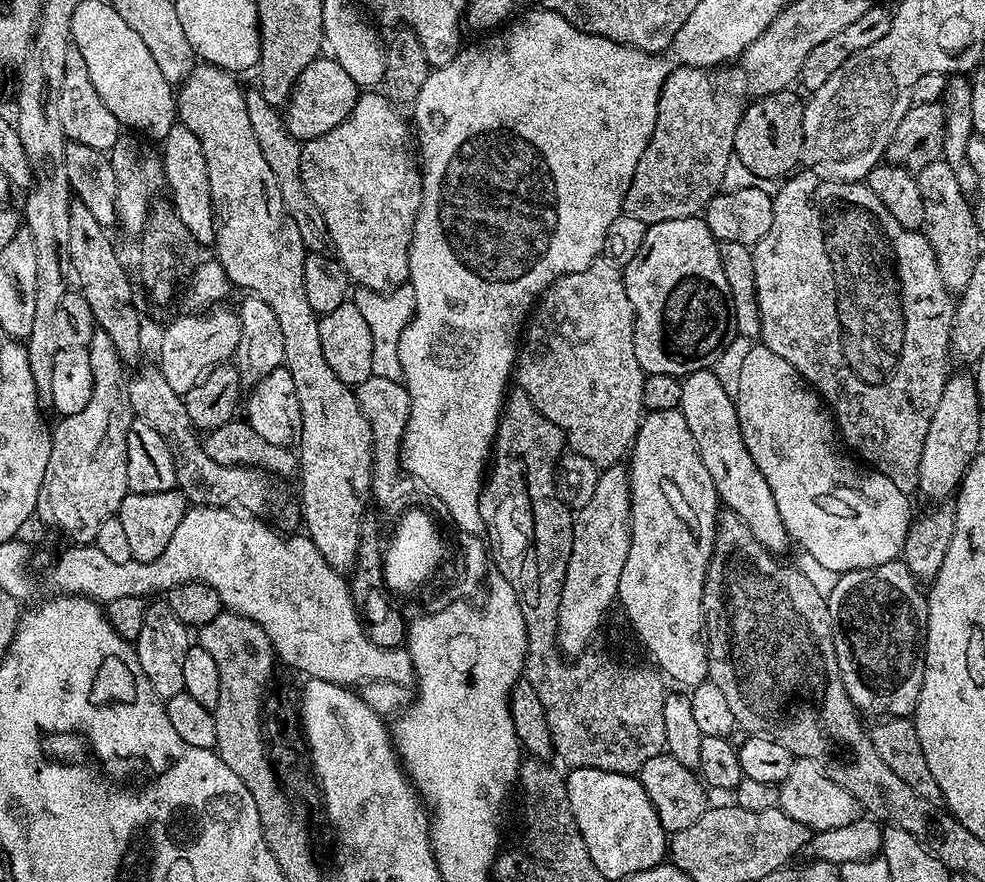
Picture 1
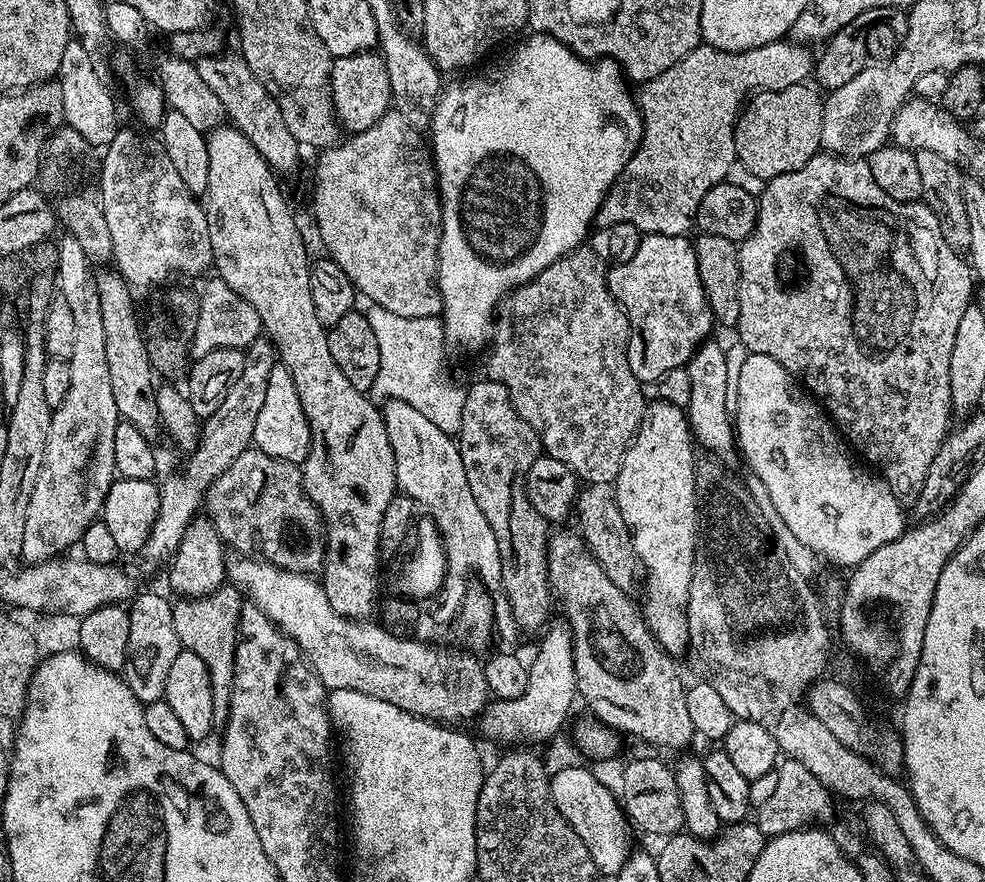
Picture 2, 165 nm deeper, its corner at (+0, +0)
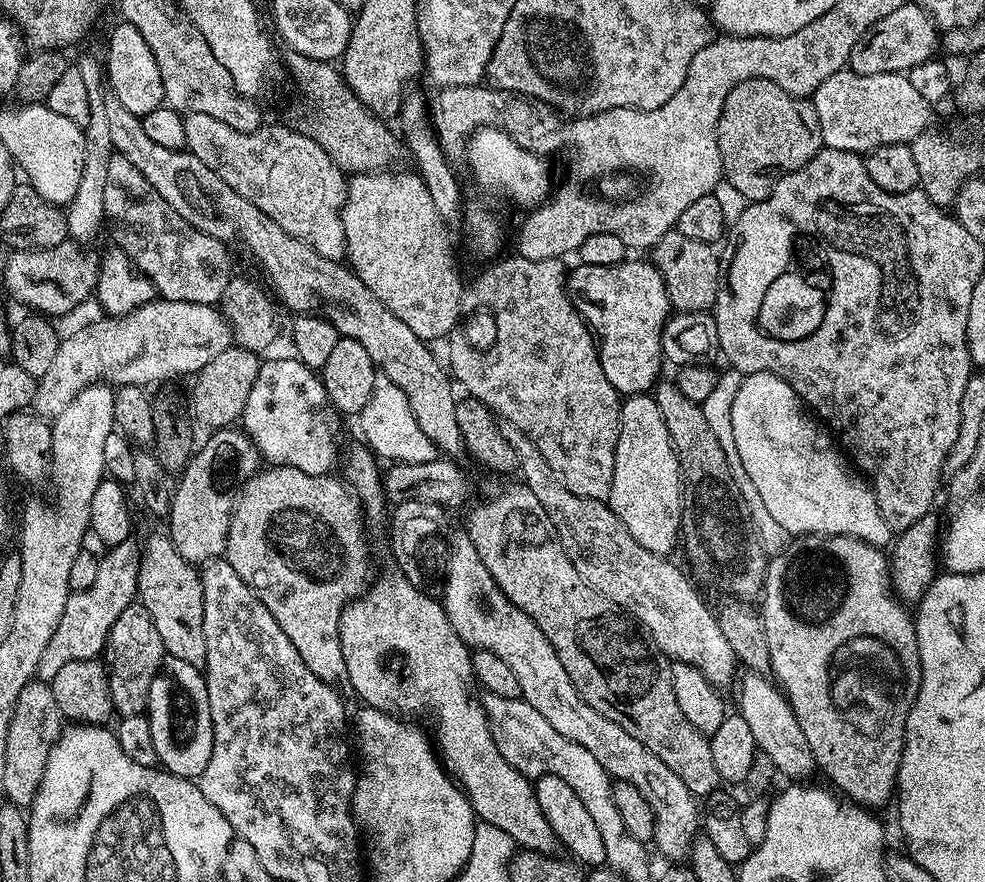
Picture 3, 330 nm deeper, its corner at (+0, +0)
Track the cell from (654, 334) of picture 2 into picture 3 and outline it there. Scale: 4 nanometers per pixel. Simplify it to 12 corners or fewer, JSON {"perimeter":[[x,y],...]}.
{"perimeter":[[647,259],[566,280],[624,398],[657,383],[668,287]]}

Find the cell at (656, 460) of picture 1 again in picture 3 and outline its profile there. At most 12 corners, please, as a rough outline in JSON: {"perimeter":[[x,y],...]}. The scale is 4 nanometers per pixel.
{"perimeter":[[652,394],[620,405],[606,501],[638,546],[677,547],[682,481]]}

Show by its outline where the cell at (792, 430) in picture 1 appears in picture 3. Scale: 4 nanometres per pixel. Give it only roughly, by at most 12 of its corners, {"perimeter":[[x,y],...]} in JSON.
{"perimeter":[[769,372],[734,446],[785,533],[893,539],[872,485]]}

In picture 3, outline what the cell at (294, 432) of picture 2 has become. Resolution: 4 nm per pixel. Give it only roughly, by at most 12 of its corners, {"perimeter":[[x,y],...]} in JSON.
{"perimeter":[[265,359],[242,417],[269,465],[333,471],[324,381]]}

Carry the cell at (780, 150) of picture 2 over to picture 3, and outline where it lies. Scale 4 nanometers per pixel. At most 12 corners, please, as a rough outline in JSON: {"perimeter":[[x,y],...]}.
{"perimeter":[[738,82],[716,141],[749,202],[820,152],[811,99]]}

